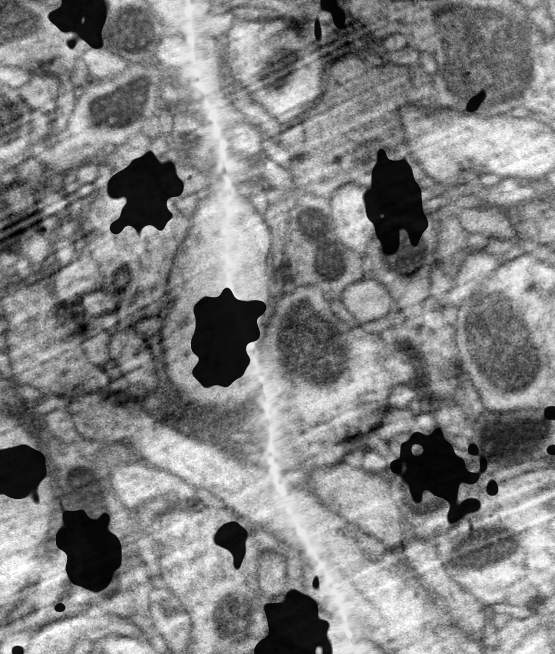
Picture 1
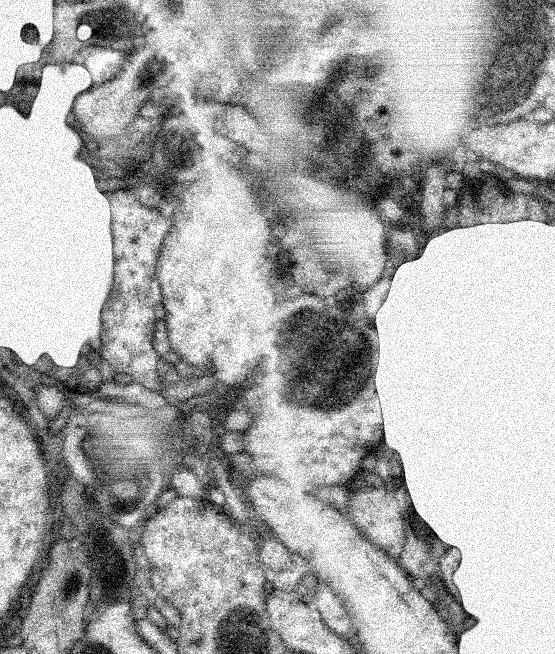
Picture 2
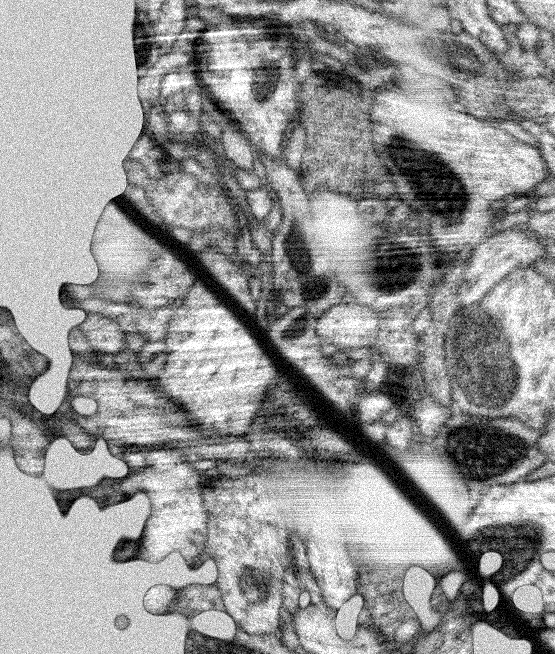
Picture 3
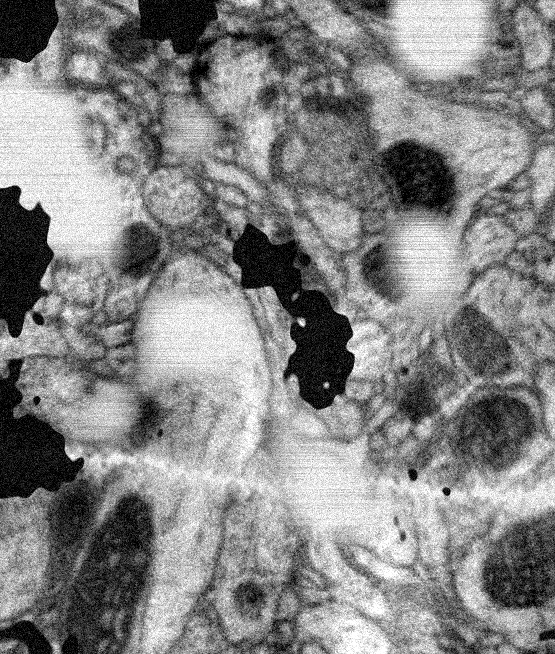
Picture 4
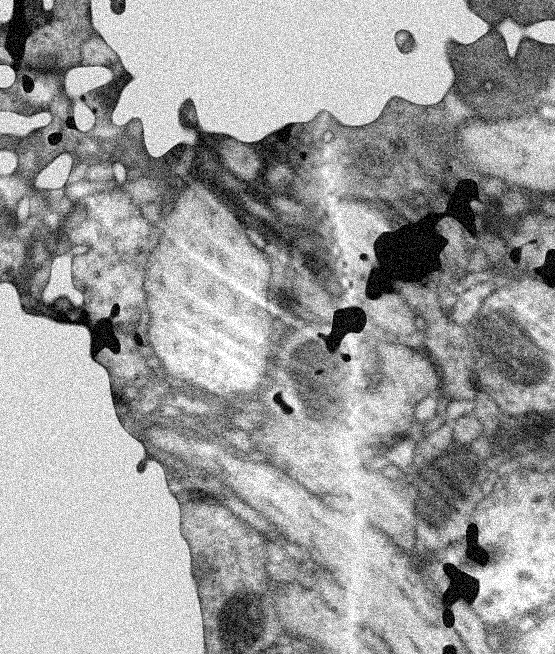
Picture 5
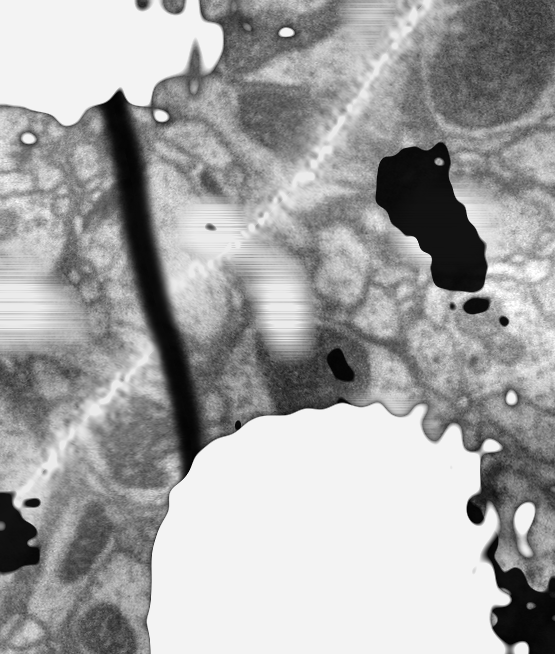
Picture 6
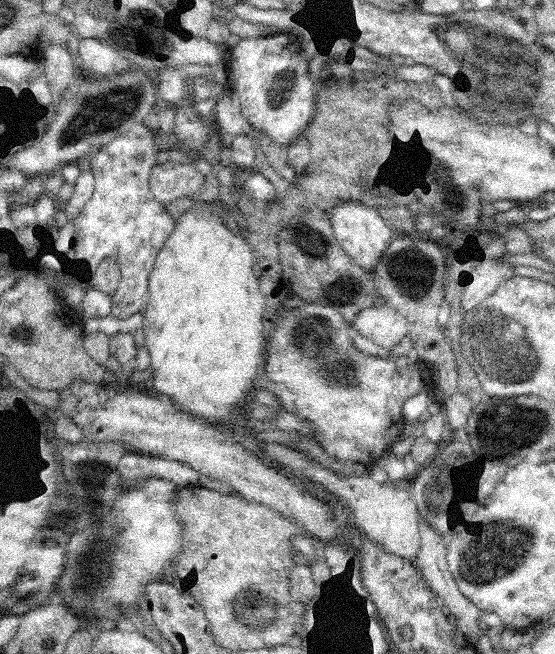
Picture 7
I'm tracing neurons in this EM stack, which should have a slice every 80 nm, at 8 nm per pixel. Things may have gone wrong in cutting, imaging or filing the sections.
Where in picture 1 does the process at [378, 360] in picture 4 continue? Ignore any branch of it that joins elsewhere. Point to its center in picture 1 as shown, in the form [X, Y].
[368, 301]

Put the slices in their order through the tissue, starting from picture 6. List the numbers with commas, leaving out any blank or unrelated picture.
6, 2, 5, 1, 7, 3, 4

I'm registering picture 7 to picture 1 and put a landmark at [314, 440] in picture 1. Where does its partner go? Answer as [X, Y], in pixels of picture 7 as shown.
[342, 458]

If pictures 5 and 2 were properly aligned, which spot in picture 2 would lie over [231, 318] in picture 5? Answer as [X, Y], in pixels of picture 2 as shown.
[241, 311]

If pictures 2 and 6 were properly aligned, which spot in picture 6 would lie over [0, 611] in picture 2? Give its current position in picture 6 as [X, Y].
[9, 584]

